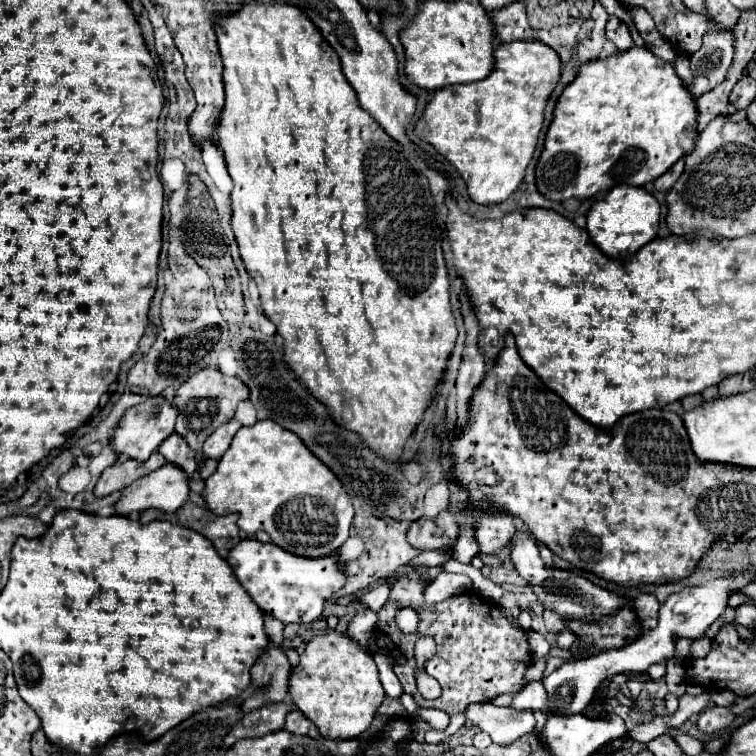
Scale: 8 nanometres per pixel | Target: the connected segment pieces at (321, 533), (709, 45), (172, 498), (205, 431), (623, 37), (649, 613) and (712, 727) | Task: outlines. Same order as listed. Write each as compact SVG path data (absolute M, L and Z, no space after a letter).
M264 419L234 435L214 475L206 479L204 499L216 515L238 513L238 527L244 533L266 531L284 551L320 557L342 547L354 517L352 499L328 469L294 431Z
M712 17L708 19L708 31L702 37L702 47L690 55L694 83L688 85L694 97L714 89L726 79L726 73L734 59L734 31L722 27Z
M166 463L164 467L122 489L122 497L116 503L116 513L132 515L150 507L174 513L190 497L188 483L190 477L184 469L176 467L174 463Z
M216 367L198 371L176 391L176 397L172 401L178 407L178 411L184 415L184 417L178 417L178 421L176 421L176 433L184 435L194 451L200 451L206 437L218 425L222 425L234 417L236 405L240 401L248 399L248 393L250 393L248 387L238 377L228 377L228 375L220 373L220 369L216 369Z
M618 17L608 19L606 35L618 47L618 51L626 51L626 49L630 49L634 45L634 41L630 37L630 31L628 31L628 25L624 21L620 21Z
M642 593L638 599L634 599L634 609L636 609L638 619L642 621L642 625L644 625L646 629L656 627L660 603L658 603L658 599L656 599L652 593Z
M708 707L700 713L698 717L698 731L704 733L704 735L716 735L720 733L722 729L730 727L730 723L734 721L734 713L724 709L724 707Z

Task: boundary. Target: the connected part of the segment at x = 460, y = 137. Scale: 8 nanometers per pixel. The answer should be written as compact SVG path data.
M540 41L500 43L494 57L494 71L486 79L434 91L414 129L458 169L472 201L482 205L506 201L522 183L544 125L546 103L562 77L558 53Z

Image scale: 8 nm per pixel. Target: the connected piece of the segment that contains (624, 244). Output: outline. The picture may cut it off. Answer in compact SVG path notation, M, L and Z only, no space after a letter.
M616 185L612 187L604 199L596 201L588 211L588 233L592 241L614 259L628 259L632 257L642 245L650 243L660 225L660 203L658 199L642 187L632 185Z

